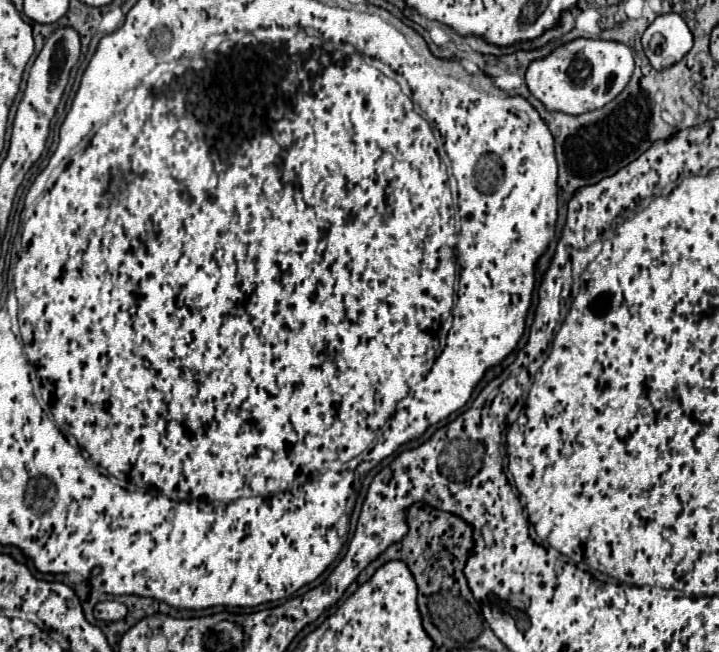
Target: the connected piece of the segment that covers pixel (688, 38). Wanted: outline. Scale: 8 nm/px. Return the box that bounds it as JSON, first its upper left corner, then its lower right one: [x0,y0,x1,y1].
[643,14,693,70]

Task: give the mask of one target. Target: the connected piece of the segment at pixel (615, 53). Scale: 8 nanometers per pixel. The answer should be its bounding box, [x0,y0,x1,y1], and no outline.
[525,38,635,116]

